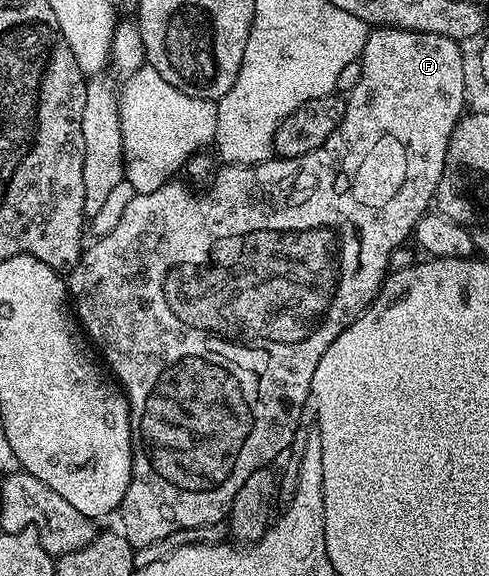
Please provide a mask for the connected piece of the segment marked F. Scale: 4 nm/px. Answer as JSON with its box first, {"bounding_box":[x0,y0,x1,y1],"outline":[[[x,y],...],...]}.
{"bounding_box":[66,27,466,548],"outline":[[[376,27],[369,30],[359,62],[358,83],[347,92],[342,121],[321,147],[293,159],[273,157],[258,165],[230,163],[221,166],[221,171],[211,176],[208,191],[201,195],[195,195],[190,188],[177,181],[164,183],[154,189],[154,193],[136,194],[130,205],[126,205],[118,225],[114,225],[110,233],[93,238],[85,246],[78,265],[67,272],[66,282],[74,314],[99,358],[128,396],[132,426],[132,476],[126,497],[122,497],[120,502],[118,516],[122,534],[132,542],[133,548],[162,541],[178,530],[209,529],[215,523],[223,524],[232,510],[232,495],[238,493],[240,486],[246,482],[248,472],[272,465],[280,454],[284,455],[293,446],[295,431],[306,415],[304,406],[307,408],[310,403],[314,369],[318,369],[322,353],[330,349],[334,337],[338,337],[342,329],[375,304],[376,295],[390,271],[388,262],[392,251],[409,242],[416,223],[433,206],[450,137],[460,116],[466,111],[459,42],[441,35],[403,31],[397,27]]]}

